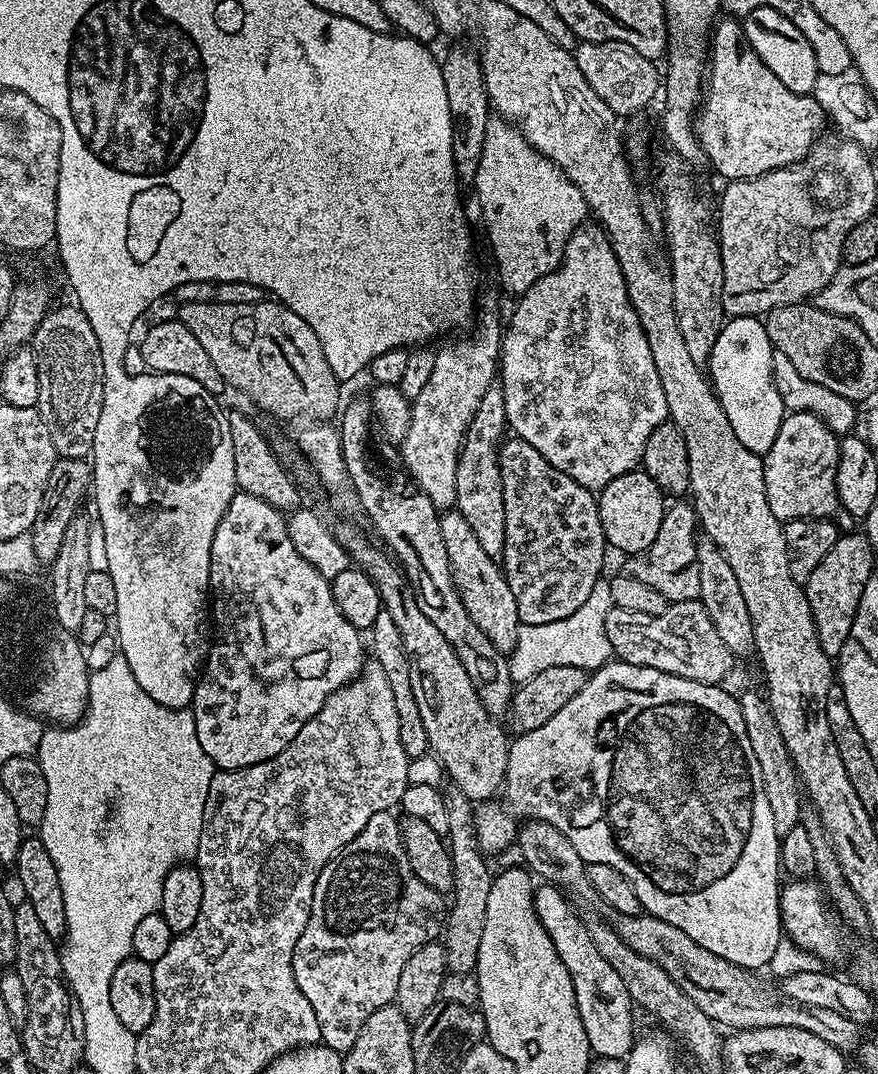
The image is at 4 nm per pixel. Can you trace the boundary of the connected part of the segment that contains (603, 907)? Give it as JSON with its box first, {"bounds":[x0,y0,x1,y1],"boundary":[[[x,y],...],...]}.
{"bounds":[518,819,861,1054],"boundary":[[[529,819],[519,829],[518,849],[520,856],[533,877],[539,878],[543,883],[552,884],[563,890],[577,905],[585,904],[592,908],[593,913],[599,914],[607,920],[612,928],[630,946],[630,950],[638,950],[642,958],[650,958],[650,962],[658,962],[674,982],[678,982],[680,989],[706,1014],[711,1020],[724,1030],[750,1030],[751,1028],[769,1028],[770,1026],[790,1026],[798,1030],[810,1030],[810,1034],[818,1034],[822,1042],[830,1042],[840,1051],[848,1054],[861,1045],[859,1040],[861,1025],[855,1024],[850,1018],[842,1018],[834,1010],[822,1010],[818,1006],[806,1006],[788,999],[787,996],[776,992],[768,984],[759,980],[755,971],[734,966],[726,962],[726,958],[718,958],[718,954],[710,954],[703,946],[698,946],[694,938],[690,938],[678,926],[670,926],[670,922],[662,922],[662,918],[641,914],[627,916],[614,910],[598,894],[590,882],[588,865],[574,850],[570,838],[562,834],[554,826],[541,820]]]}

